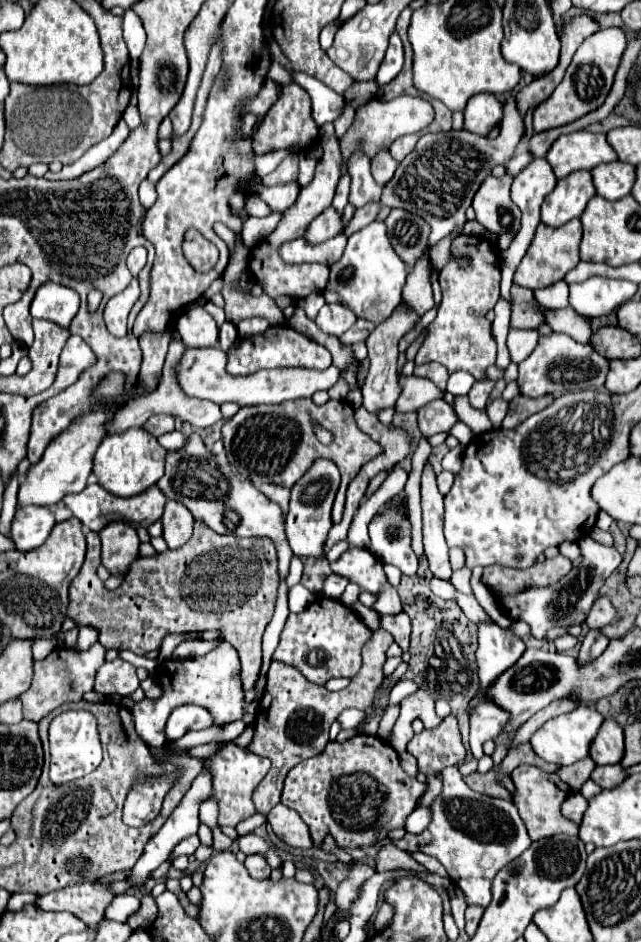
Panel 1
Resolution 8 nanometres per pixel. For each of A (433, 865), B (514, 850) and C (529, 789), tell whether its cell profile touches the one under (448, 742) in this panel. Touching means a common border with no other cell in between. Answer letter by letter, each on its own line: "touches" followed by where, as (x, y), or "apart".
A: apart
B: touches (442, 781)
C: apart

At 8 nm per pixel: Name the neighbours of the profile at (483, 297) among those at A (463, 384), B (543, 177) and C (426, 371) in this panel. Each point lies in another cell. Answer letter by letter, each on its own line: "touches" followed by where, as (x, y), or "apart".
A: touches (465, 371)
B: touches (500, 271)
C: touches (437, 362)

